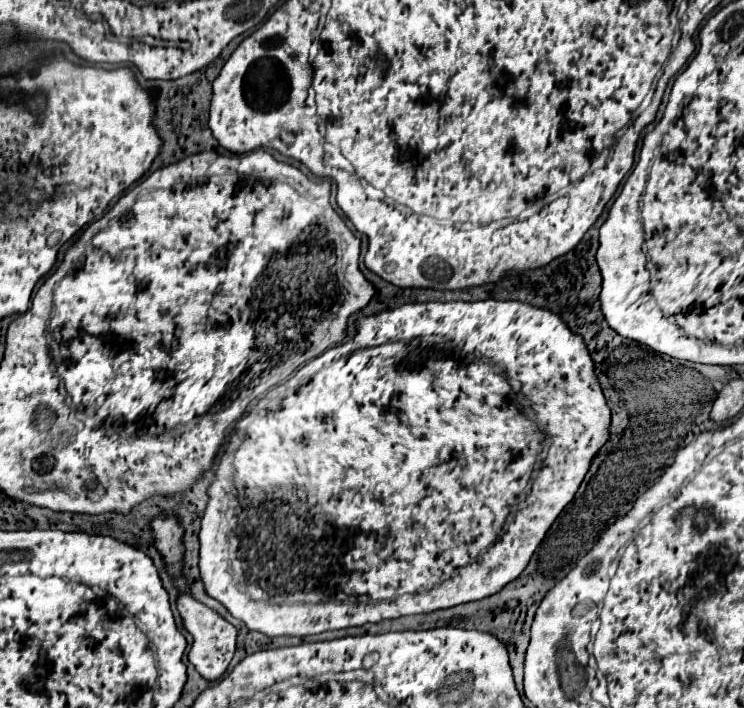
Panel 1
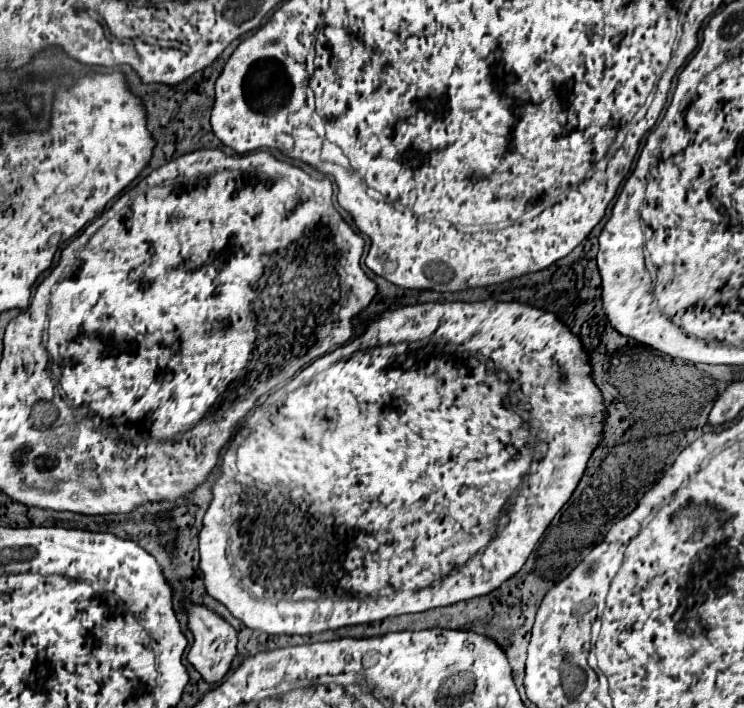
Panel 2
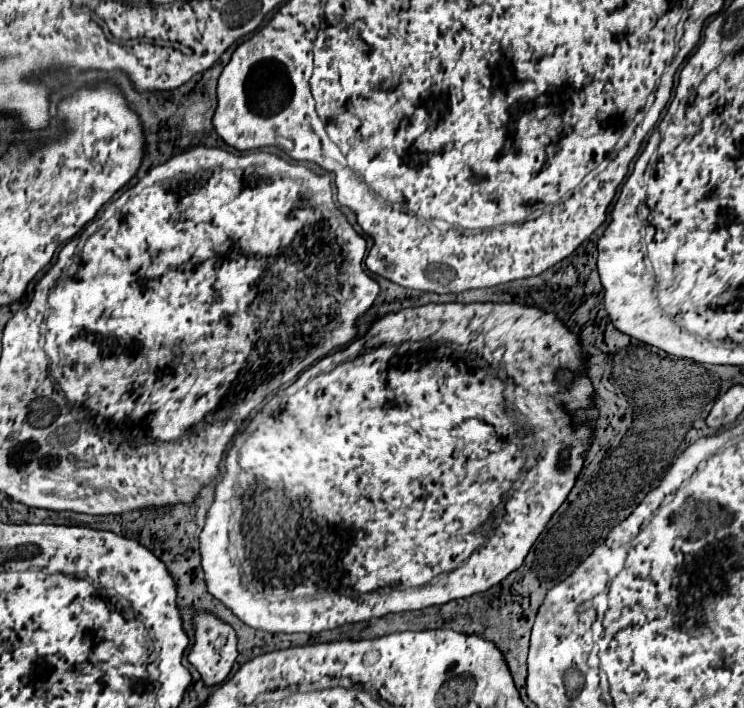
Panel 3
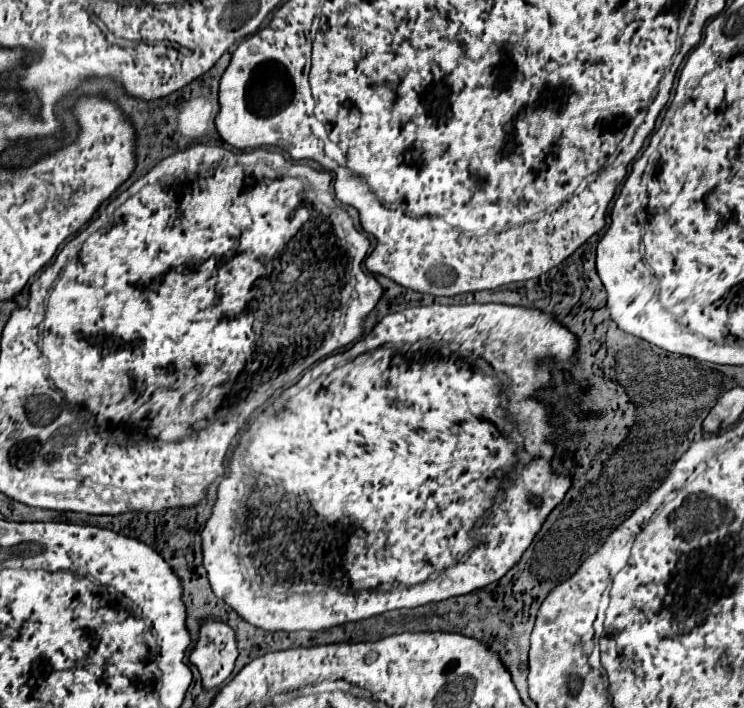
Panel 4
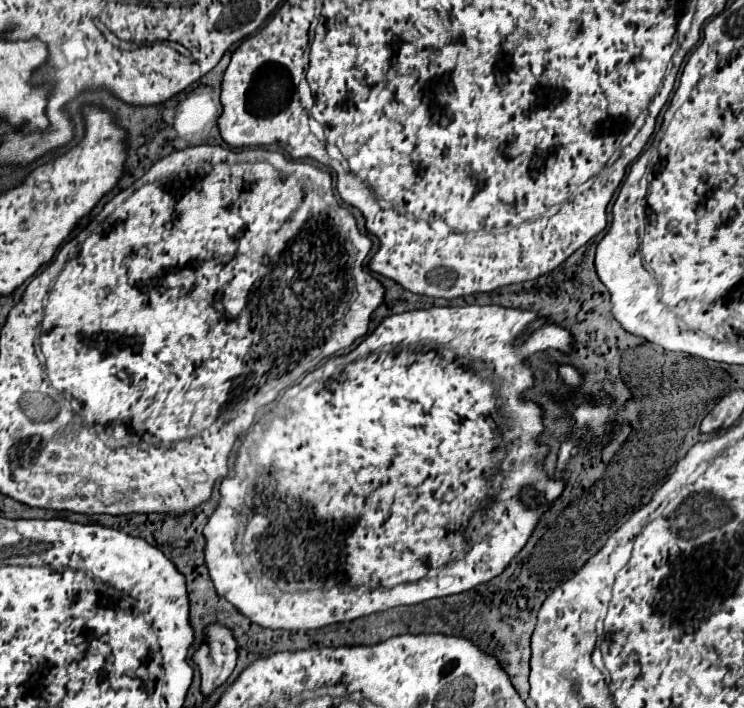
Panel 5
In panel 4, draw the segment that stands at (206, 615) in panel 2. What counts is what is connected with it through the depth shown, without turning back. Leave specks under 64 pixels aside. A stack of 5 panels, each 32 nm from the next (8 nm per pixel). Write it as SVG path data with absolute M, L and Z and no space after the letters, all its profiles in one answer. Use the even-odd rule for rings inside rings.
M206 620L200 628L200 640L190 654L190 662L202 674L204 690L220 686L232 674L236 658L234 630L222 622Z

